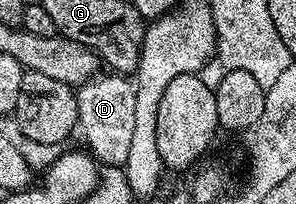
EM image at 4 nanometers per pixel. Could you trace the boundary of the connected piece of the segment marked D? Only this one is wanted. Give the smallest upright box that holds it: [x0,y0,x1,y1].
[75,75,135,167]

